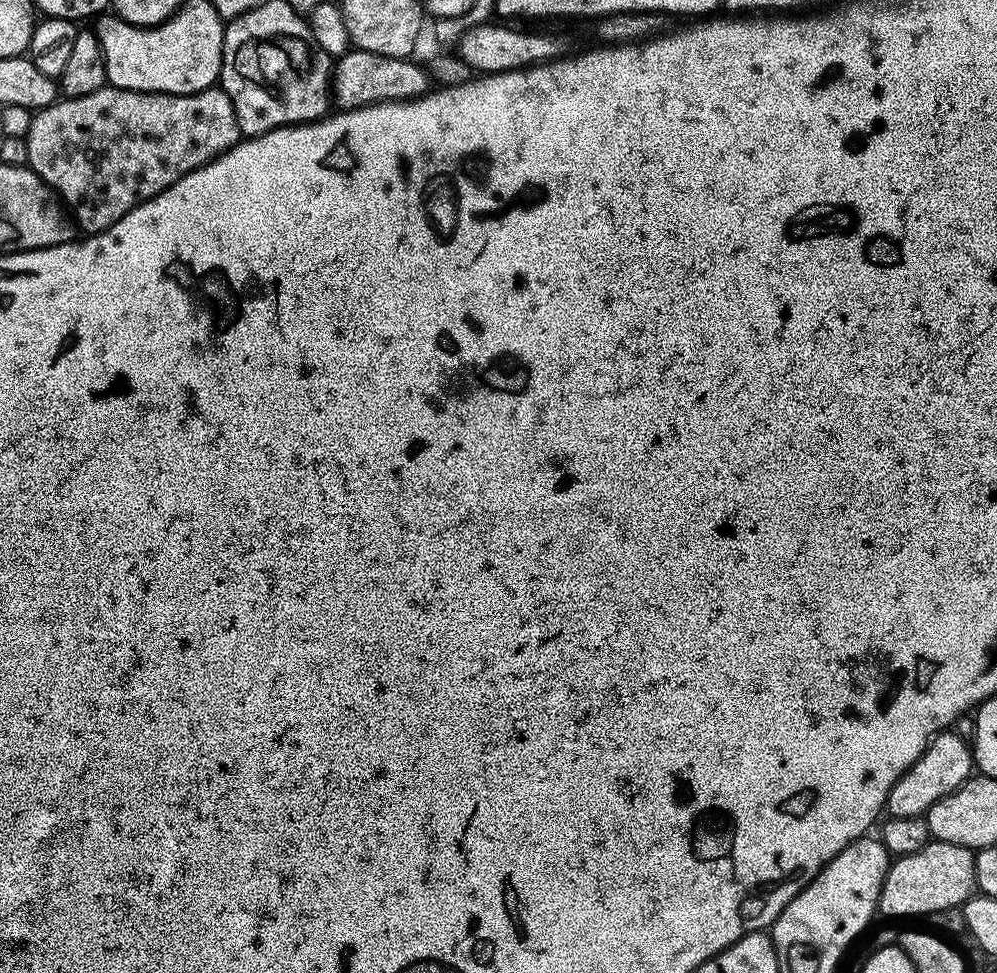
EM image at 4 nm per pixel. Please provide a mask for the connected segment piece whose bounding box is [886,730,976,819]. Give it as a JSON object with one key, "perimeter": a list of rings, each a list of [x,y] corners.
{"perimeter":[[[955,731],[941,732],[932,741],[932,745],[926,750],[926,754],[922,754],[922,758],[918,758],[918,762],[914,762],[914,766],[910,766],[910,770],[906,770],[898,778],[894,788],[890,790],[890,798],[888,799],[886,809],[887,815],[891,819],[918,819],[927,817],[928,812],[934,810],[934,806],[938,806],[938,802],[942,802],[942,798],[950,798],[950,794],[957,792],[963,784],[972,779],[975,768],[976,757],[973,745],[957,736]]]}

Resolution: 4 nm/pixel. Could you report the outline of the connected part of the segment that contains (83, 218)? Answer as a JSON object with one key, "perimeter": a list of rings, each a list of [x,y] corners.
{"perimeter":[[[106,86],[94,94],[86,94],[82,98],[64,98],[46,109],[37,111],[33,115],[32,125],[26,139],[30,150],[27,167],[38,173],[48,183],[48,187],[56,193],[57,197],[67,205],[75,227],[79,231],[80,228],[84,231],[81,233],[88,236],[97,236],[99,232],[110,230],[110,226],[122,222],[122,218],[126,218],[126,214],[130,214],[130,210],[158,198],[158,194],[170,190],[170,186],[174,186],[182,178],[186,178],[199,168],[204,168],[211,160],[224,156],[231,148],[241,143],[242,137],[238,126],[238,114],[234,114],[234,102],[230,102],[228,95],[219,86],[207,88],[204,92],[190,94],[189,96],[171,96],[170,94],[158,94],[157,92],[131,92],[130,90]]]}

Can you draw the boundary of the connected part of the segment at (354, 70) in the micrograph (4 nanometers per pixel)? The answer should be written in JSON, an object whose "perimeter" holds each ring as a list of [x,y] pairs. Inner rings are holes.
{"perimeter":[[[348,50],[335,61],[332,70],[332,98],[341,112],[353,112],[375,104],[397,104],[412,100],[411,59],[386,58],[382,54],[370,54],[359,50]]]}

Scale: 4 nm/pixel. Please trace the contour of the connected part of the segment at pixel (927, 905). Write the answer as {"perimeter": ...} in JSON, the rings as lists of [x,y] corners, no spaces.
{"perimeter":[[[929,842],[922,851],[899,857],[889,868],[880,895],[880,912],[890,918],[932,916],[951,908],[963,909],[977,892],[976,852],[953,844]]]}

